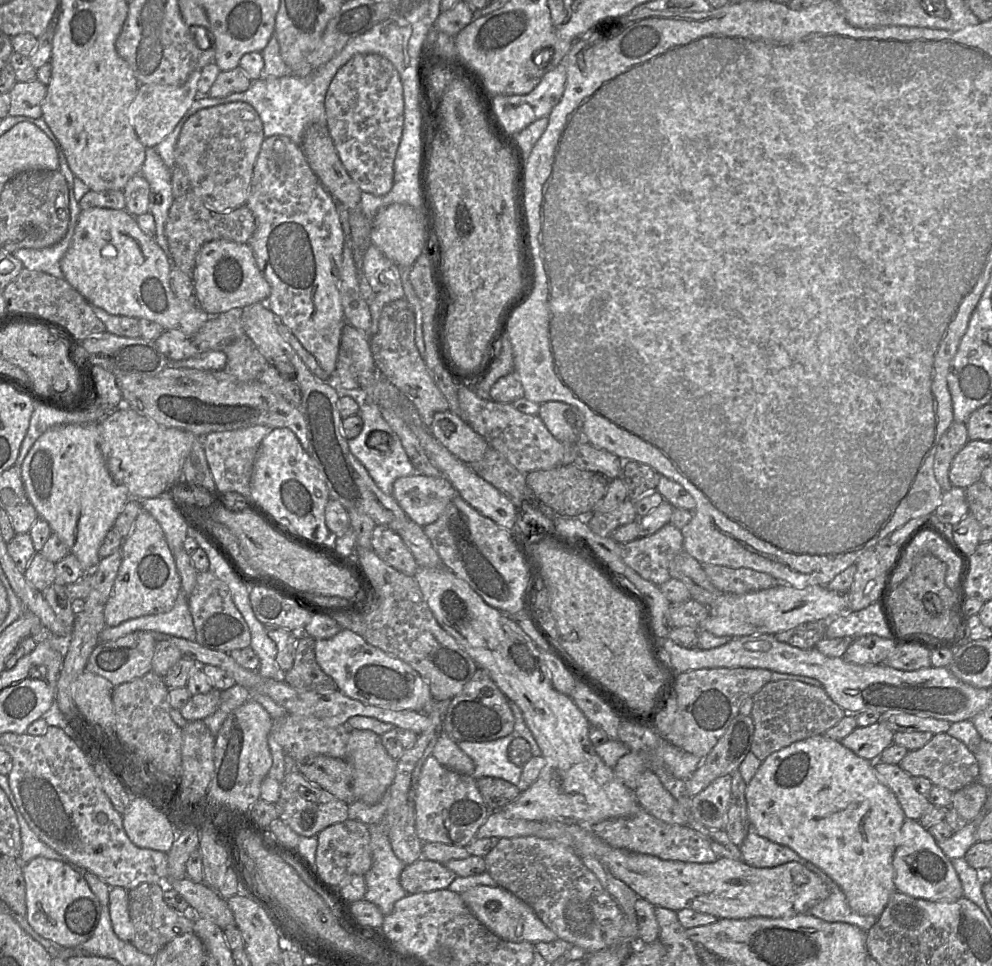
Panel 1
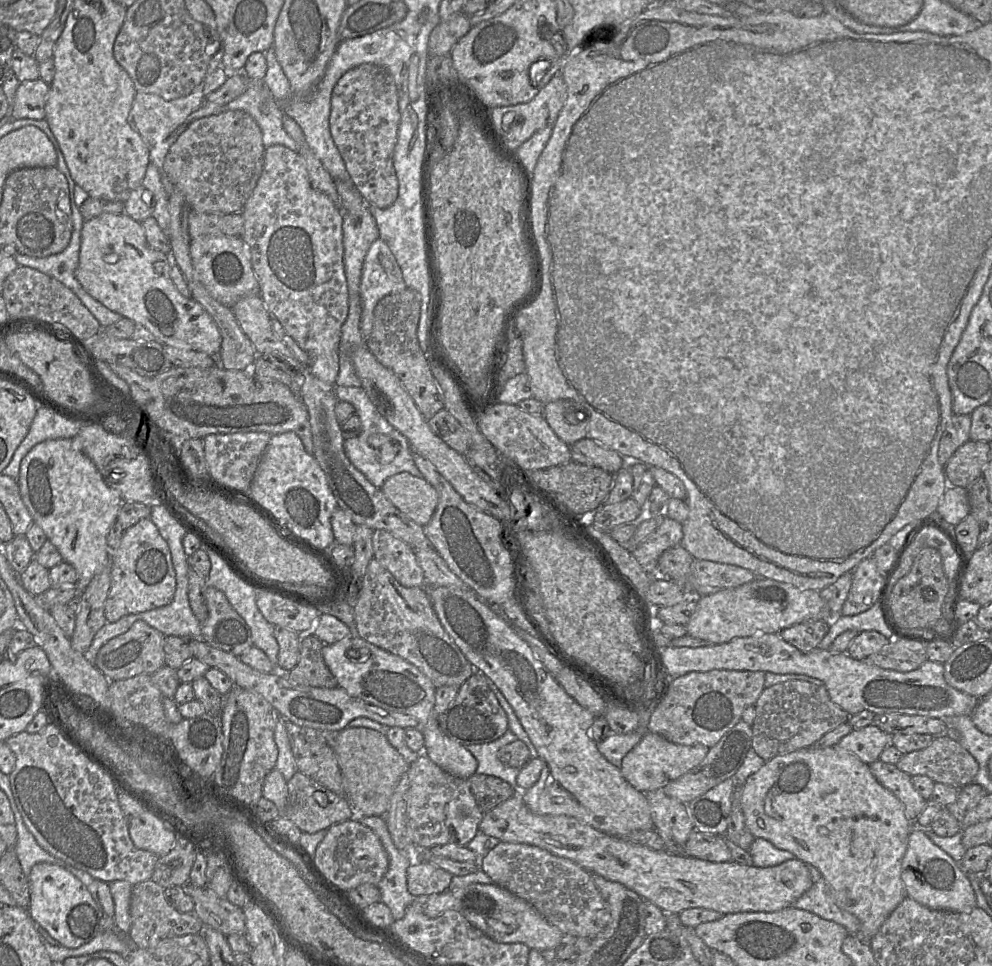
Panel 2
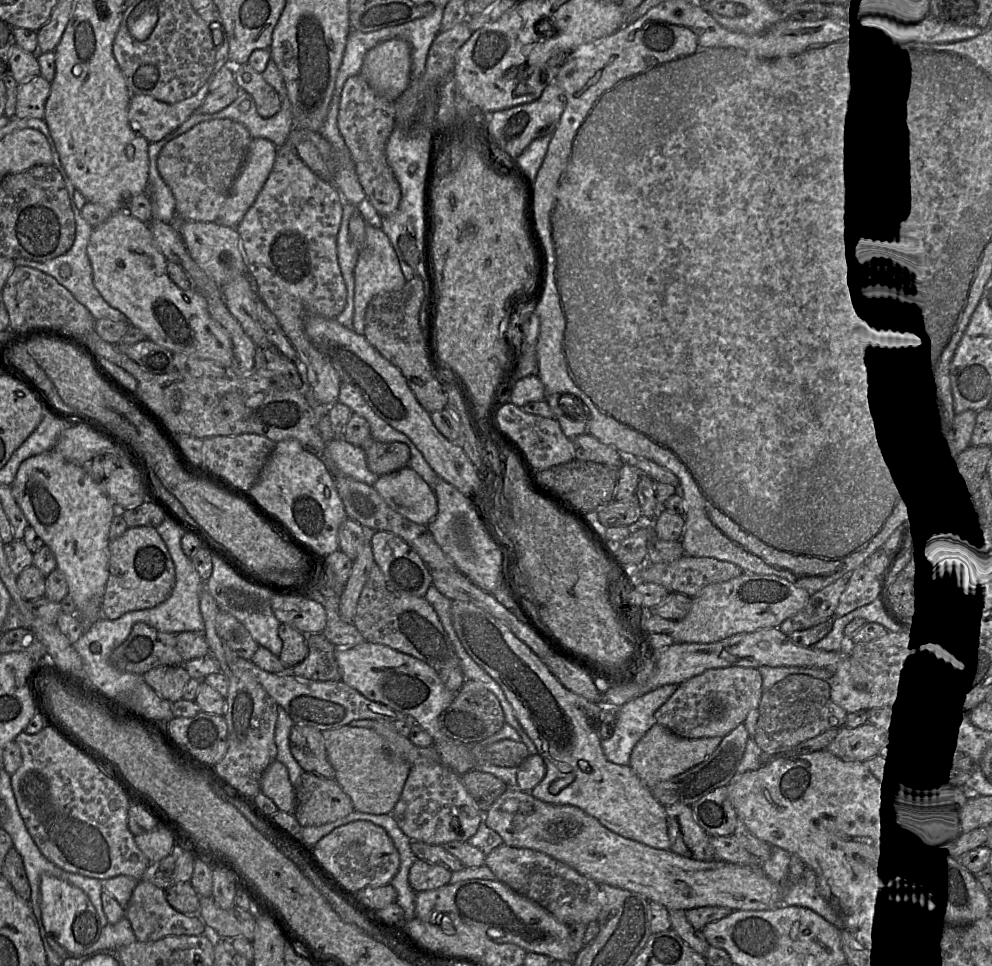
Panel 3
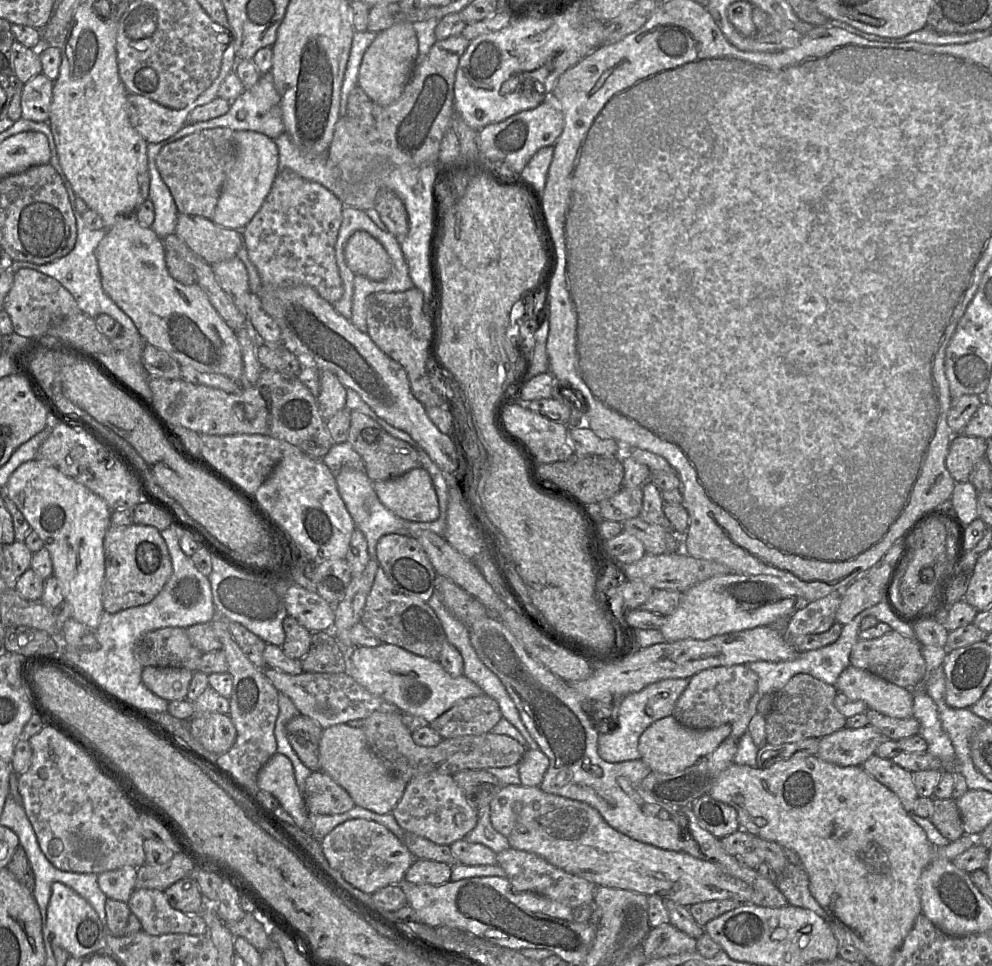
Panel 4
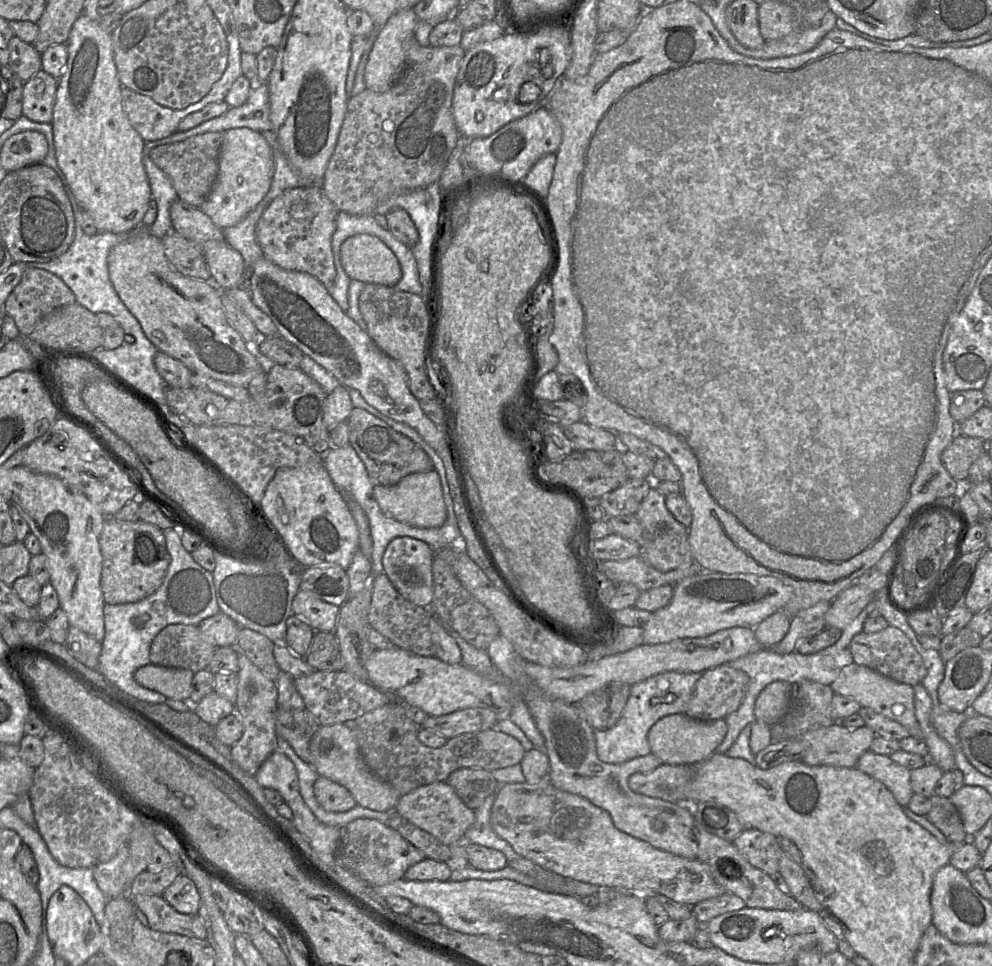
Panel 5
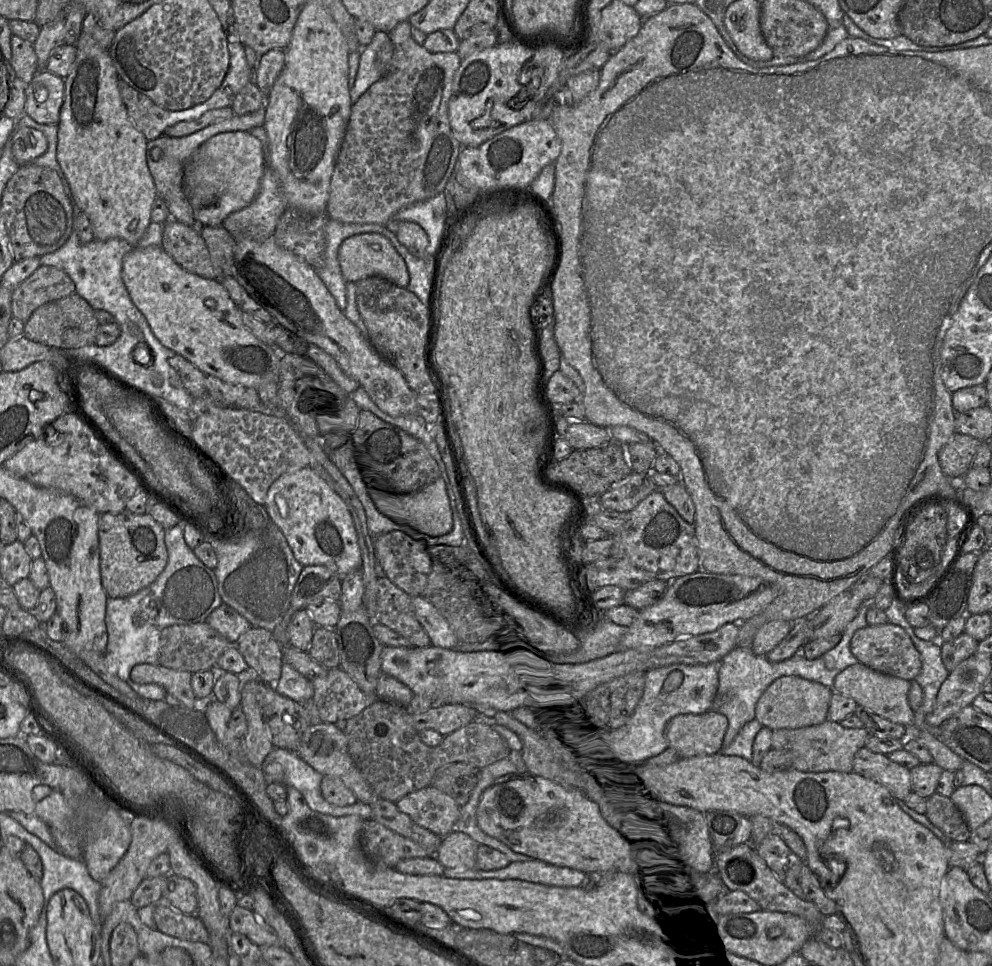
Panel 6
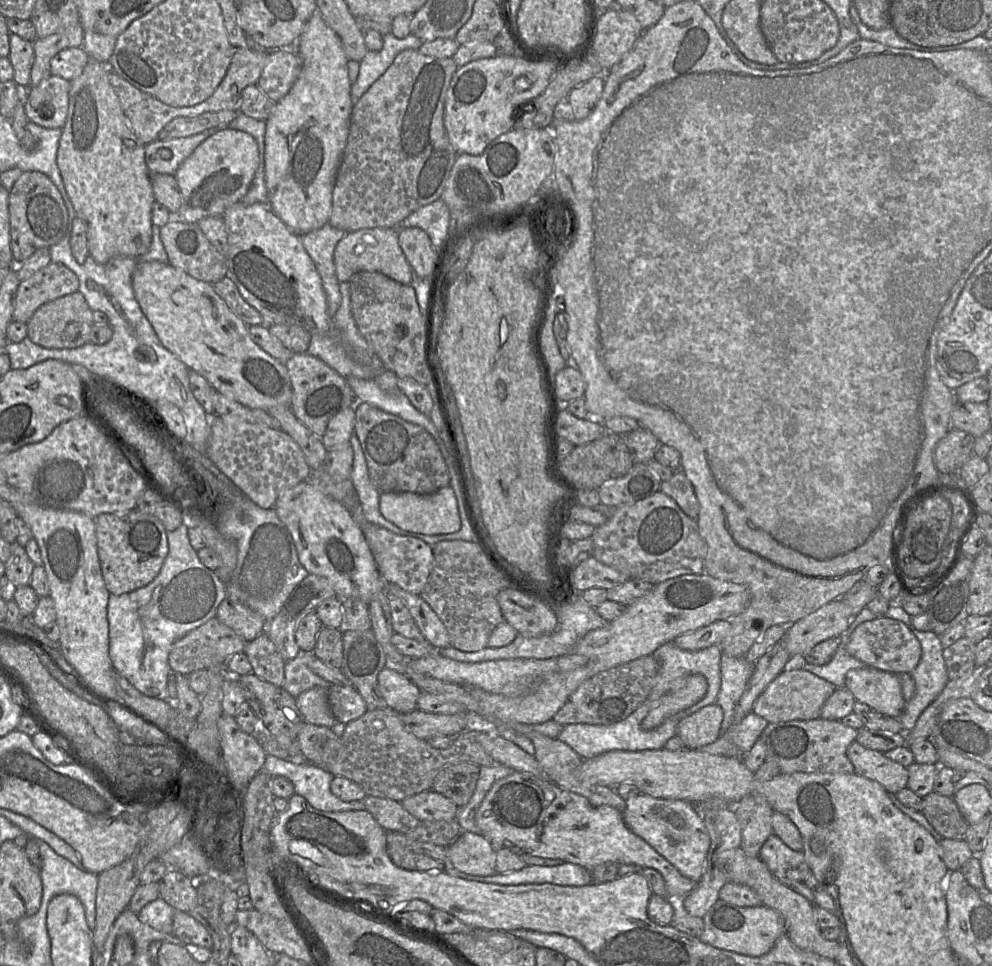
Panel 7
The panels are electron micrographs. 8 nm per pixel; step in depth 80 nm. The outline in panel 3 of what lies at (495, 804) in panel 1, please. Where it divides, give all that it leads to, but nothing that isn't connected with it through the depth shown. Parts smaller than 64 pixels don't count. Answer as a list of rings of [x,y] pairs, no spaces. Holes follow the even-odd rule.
[[[477,769],[470,770],[461,777],[475,805],[482,812],[487,812],[498,797],[508,789],[501,779]]]

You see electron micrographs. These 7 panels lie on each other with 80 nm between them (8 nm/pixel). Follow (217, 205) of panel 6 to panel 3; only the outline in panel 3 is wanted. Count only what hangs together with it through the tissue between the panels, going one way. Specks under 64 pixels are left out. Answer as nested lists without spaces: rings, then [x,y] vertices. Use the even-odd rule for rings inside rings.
[[[265,138],[252,139],[243,167],[214,222],[237,228],[265,184],[273,167],[277,149],[278,147]]]

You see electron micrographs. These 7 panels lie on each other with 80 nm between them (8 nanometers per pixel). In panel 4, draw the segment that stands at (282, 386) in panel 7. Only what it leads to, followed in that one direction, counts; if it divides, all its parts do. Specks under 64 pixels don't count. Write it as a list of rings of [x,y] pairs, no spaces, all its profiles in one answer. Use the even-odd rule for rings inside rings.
[[[135,217],[119,220],[113,227],[106,229],[106,234],[100,241],[95,251],[98,260],[99,271],[101,275],[101,284],[105,293],[112,299],[112,301],[133,321],[140,335],[147,344],[151,344],[159,349],[166,351],[176,361],[182,365],[189,365],[200,372],[217,373],[225,375],[232,380],[240,381],[243,372],[242,352],[239,341],[235,331],[228,326],[228,324],[221,318],[219,313],[210,303],[207,295],[201,287],[194,283],[192,285],[184,285],[176,281],[169,274],[165,261],[165,247],[163,240],[159,238],[156,233],[149,227],[143,227]]]

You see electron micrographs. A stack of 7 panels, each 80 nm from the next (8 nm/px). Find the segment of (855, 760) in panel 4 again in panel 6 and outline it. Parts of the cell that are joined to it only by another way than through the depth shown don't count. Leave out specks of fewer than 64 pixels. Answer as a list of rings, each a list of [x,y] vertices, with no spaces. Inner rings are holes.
[[[826,720],[821,724],[796,729],[772,731],[771,748],[791,753],[790,768],[802,772],[852,772],[856,752],[865,746],[869,732],[864,728],[845,728],[839,722]]]

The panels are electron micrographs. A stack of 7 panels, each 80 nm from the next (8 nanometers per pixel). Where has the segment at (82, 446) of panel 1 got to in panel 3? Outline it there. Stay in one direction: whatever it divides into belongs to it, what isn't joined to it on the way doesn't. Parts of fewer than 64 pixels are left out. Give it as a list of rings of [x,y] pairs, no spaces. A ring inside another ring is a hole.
[[[53,449],[22,461],[11,484],[11,491],[29,525],[53,552],[57,569],[67,580],[68,595],[76,605],[76,615],[86,629],[102,618],[102,599],[109,571],[109,532],[111,522],[119,509],[81,466],[66,461]]]

